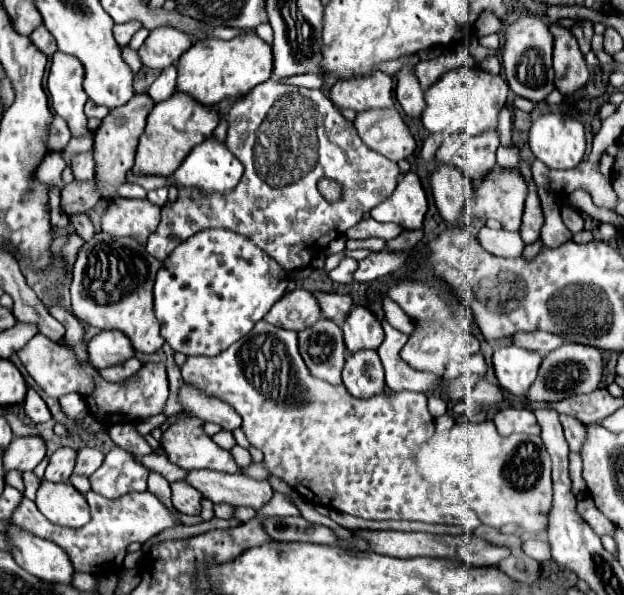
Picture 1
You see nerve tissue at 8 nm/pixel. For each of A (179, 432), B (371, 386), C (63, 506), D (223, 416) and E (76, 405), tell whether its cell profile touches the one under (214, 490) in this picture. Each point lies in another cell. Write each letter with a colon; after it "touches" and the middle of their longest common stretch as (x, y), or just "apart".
A: touches (214, 469)
B: apart
C: apart
D: apart
E: apart

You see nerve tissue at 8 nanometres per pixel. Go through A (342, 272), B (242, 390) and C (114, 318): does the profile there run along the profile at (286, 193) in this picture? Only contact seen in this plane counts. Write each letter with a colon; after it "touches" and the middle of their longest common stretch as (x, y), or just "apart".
A: apart
B: apart
C: touches (151, 255)

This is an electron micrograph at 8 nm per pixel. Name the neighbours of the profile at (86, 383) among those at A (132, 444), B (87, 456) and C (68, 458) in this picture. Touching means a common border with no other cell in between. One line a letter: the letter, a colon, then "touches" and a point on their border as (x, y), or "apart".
A: touches (120, 423)
B: apart
C: apart

